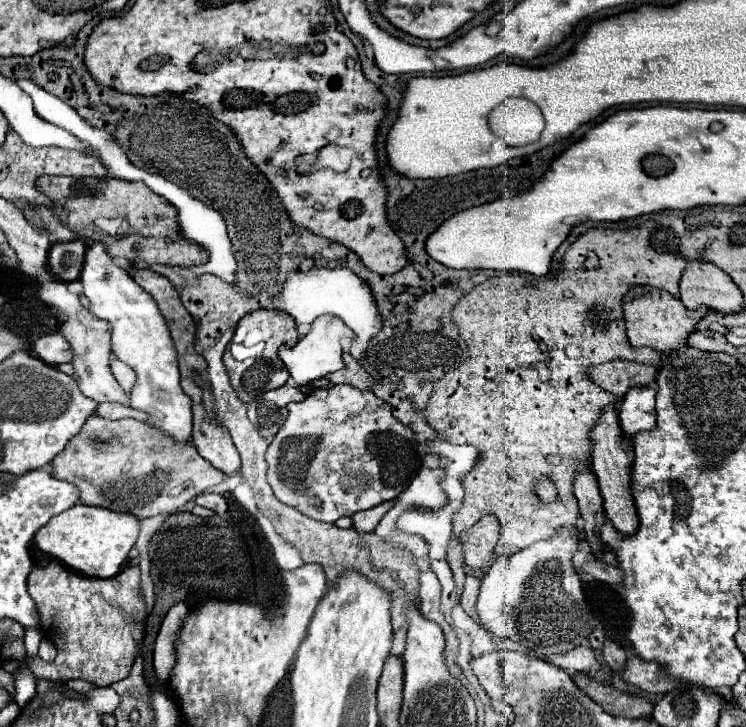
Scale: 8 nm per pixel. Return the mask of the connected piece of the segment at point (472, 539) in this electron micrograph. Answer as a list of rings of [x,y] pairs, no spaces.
[[[484,516],[478,524],[468,528],[468,532],[460,534],[466,554],[466,566],[482,572],[482,568],[488,566],[488,562],[494,562],[494,548],[498,544],[498,536],[500,528],[496,518],[492,516]]]

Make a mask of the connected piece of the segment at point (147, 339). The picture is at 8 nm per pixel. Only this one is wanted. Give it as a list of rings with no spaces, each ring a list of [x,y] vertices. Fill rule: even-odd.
[[[94,242],[86,250],[84,268],[80,274],[82,292],[90,300],[90,312],[98,318],[104,318],[112,326],[112,358],[118,358],[126,362],[136,372],[136,384],[130,392],[130,406],[136,410],[142,410],[152,416],[152,426],[156,426],[160,432],[170,434],[178,442],[188,442],[192,436],[192,400],[186,396],[180,388],[180,374],[178,374],[178,362],[176,362],[176,350],[168,332],[168,326],[162,318],[162,314],[156,308],[156,302],[152,302],[150,294],[140,288],[128,270],[124,270],[120,264],[116,264],[110,254],[106,252],[106,246],[100,242]]]

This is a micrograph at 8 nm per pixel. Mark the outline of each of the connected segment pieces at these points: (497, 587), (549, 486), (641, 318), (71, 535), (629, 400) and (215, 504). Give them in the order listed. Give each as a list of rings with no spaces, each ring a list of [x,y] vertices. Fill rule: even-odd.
[[[562,526],[548,540],[536,542],[508,558],[500,556],[482,578],[478,596],[480,624],[500,638],[524,644],[536,656],[570,652],[584,644],[594,632],[596,618],[588,606],[584,606],[582,580],[572,564],[580,542],[582,532],[576,526]]]
[[[542,478],[542,480],[538,480],[536,494],[540,496],[542,502],[552,502],[552,500],[554,500],[554,496],[556,496],[556,488],[554,488],[554,484],[550,482],[550,478]]]
[[[634,288],[634,294],[624,298],[624,316],[628,340],[634,348],[652,348],[662,354],[670,354],[686,346],[688,336],[696,330],[698,322],[706,316],[708,310],[700,308],[696,312],[686,310],[686,306],[672,294],[658,288]]]
[[[76,504],[72,510],[58,514],[36,532],[36,544],[42,552],[52,554],[62,564],[76,572],[88,574],[92,578],[114,578],[128,558],[128,552],[136,544],[140,532],[140,520],[128,512],[112,512],[100,506]]]
[[[654,386],[632,388],[624,396],[624,400],[618,408],[618,418],[620,418],[620,428],[622,428],[624,438],[632,438],[642,430],[656,428],[654,396],[656,396]]]
[[[202,494],[202,496],[196,498],[196,504],[204,506],[204,508],[216,512],[216,514],[224,514],[226,508],[228,508],[226,506],[226,500],[220,494]]]

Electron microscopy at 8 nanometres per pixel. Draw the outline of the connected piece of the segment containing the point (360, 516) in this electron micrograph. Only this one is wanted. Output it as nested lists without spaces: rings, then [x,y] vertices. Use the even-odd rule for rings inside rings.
[[[388,500],[388,502],[382,502],[380,506],[374,506],[374,508],[370,508],[370,510],[358,512],[356,516],[352,516],[354,528],[360,530],[360,532],[372,532],[372,530],[378,526],[380,518],[382,518],[392,506],[394,506],[394,500]]]

